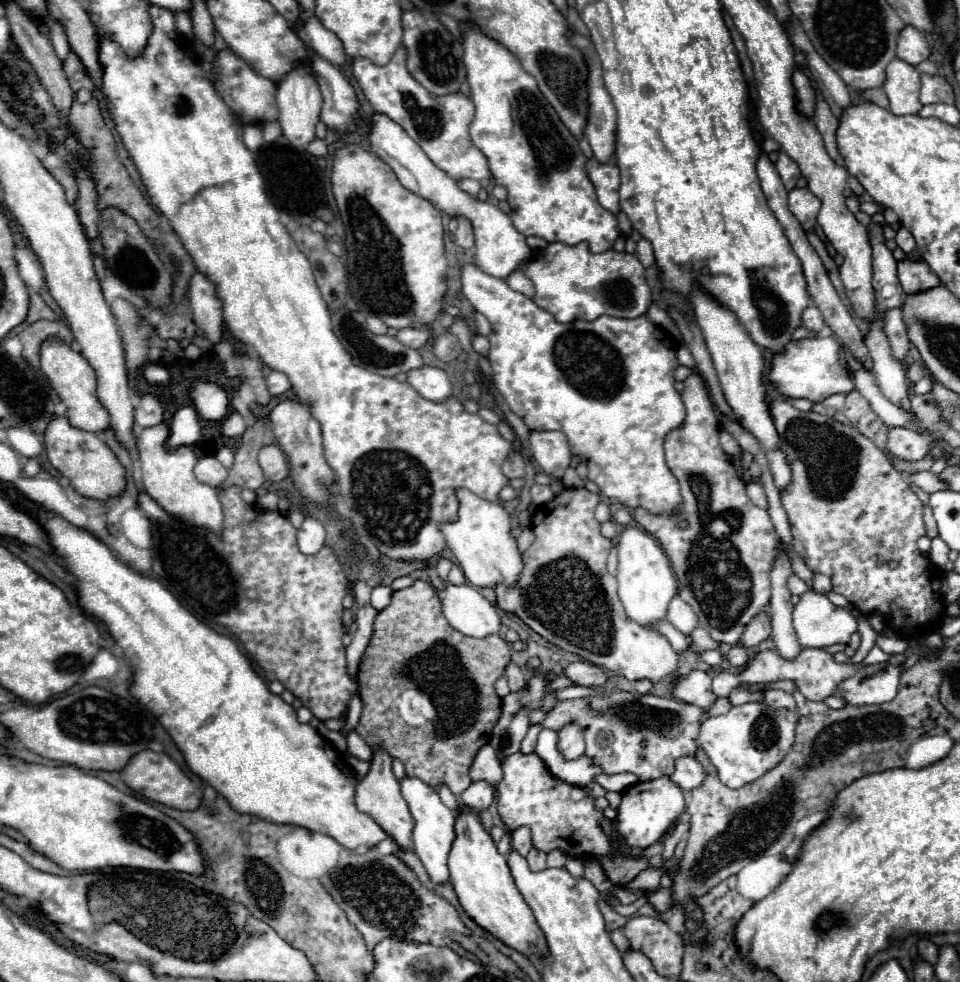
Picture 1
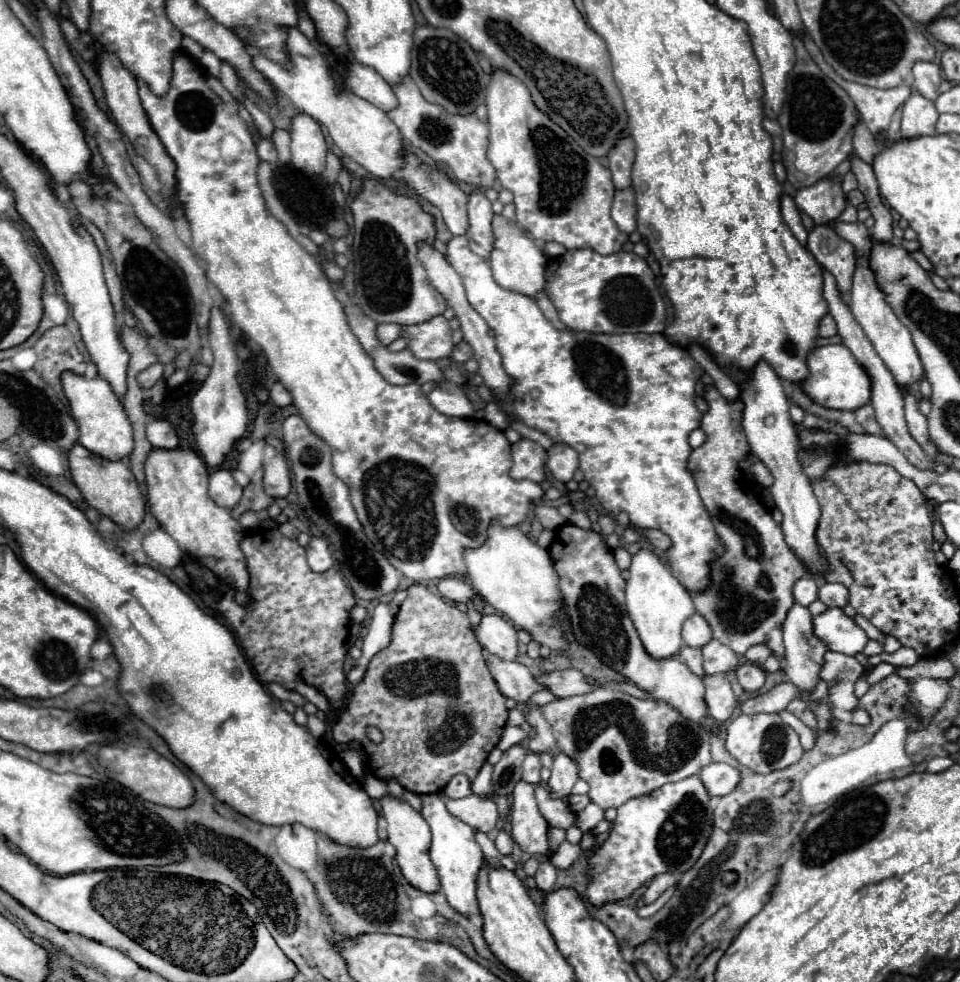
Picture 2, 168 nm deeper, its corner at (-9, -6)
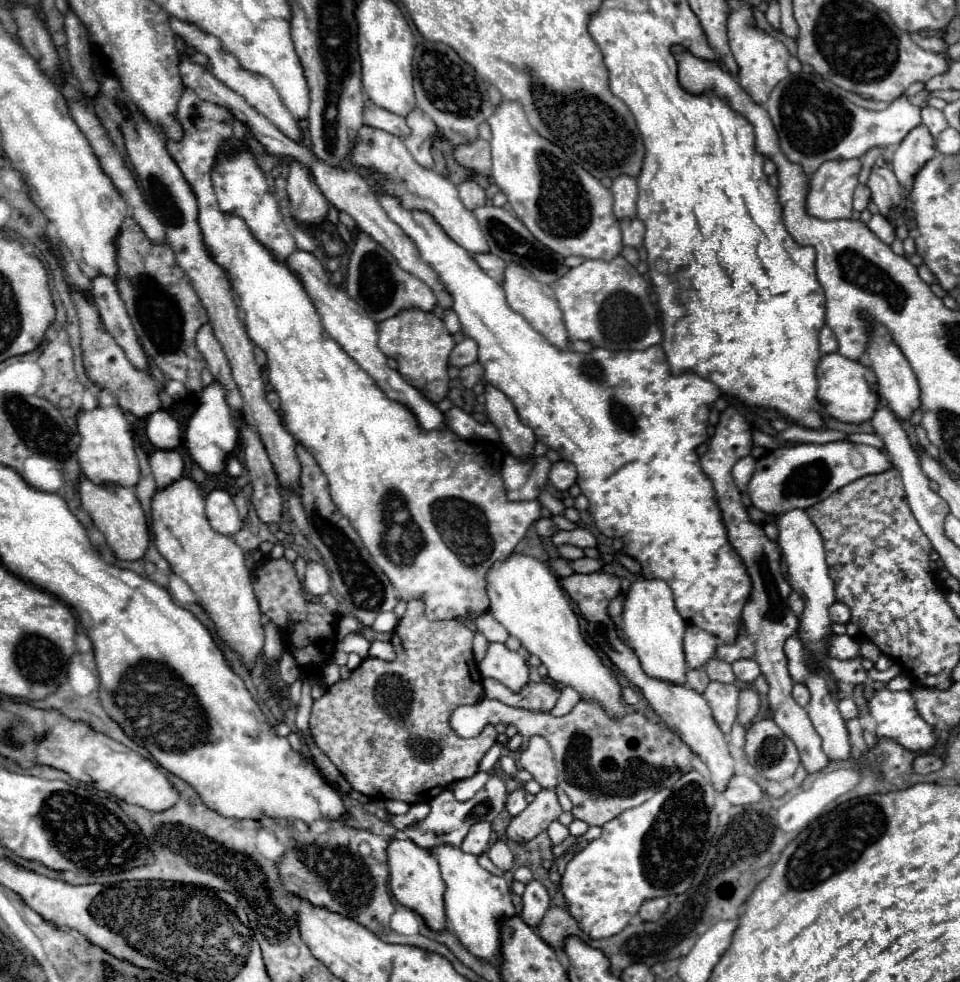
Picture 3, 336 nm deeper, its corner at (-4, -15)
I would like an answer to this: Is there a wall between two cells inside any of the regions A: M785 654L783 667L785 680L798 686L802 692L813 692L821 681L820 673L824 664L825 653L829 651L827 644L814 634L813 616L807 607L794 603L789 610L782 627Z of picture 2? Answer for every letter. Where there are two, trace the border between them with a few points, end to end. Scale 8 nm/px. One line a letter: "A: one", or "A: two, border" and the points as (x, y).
A: one

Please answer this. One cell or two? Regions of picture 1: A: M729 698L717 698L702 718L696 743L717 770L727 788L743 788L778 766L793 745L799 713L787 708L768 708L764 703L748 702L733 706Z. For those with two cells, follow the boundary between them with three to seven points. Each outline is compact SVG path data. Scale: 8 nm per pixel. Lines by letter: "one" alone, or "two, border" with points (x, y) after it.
A: two, border (732, 705), (725, 713), (706, 717)

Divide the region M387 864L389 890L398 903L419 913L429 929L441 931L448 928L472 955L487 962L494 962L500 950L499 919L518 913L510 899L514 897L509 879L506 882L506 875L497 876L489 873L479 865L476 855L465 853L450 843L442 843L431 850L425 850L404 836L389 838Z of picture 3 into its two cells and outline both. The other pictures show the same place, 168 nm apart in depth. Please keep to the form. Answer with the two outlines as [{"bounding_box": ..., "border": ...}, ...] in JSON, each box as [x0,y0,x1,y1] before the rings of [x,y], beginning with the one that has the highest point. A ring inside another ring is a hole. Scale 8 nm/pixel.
[{"bounding_box":[387,836,446,931],"border":[[[404,836],[389,838],[387,847],[387,864],[389,868],[389,890],[395,900],[423,917],[425,925],[433,931],[441,931],[446,926],[443,895],[446,884],[431,850],[416,846],[412,839]]]},{"bounding_box":[431,843,518,962],"border":[[[442,843],[431,851],[436,856],[442,880],[446,884],[443,899],[447,928],[472,955],[494,962],[500,950],[499,919],[518,913],[510,899],[514,897],[509,879],[506,882],[506,875],[489,873],[479,865],[476,855],[465,853],[450,843]]]}]

